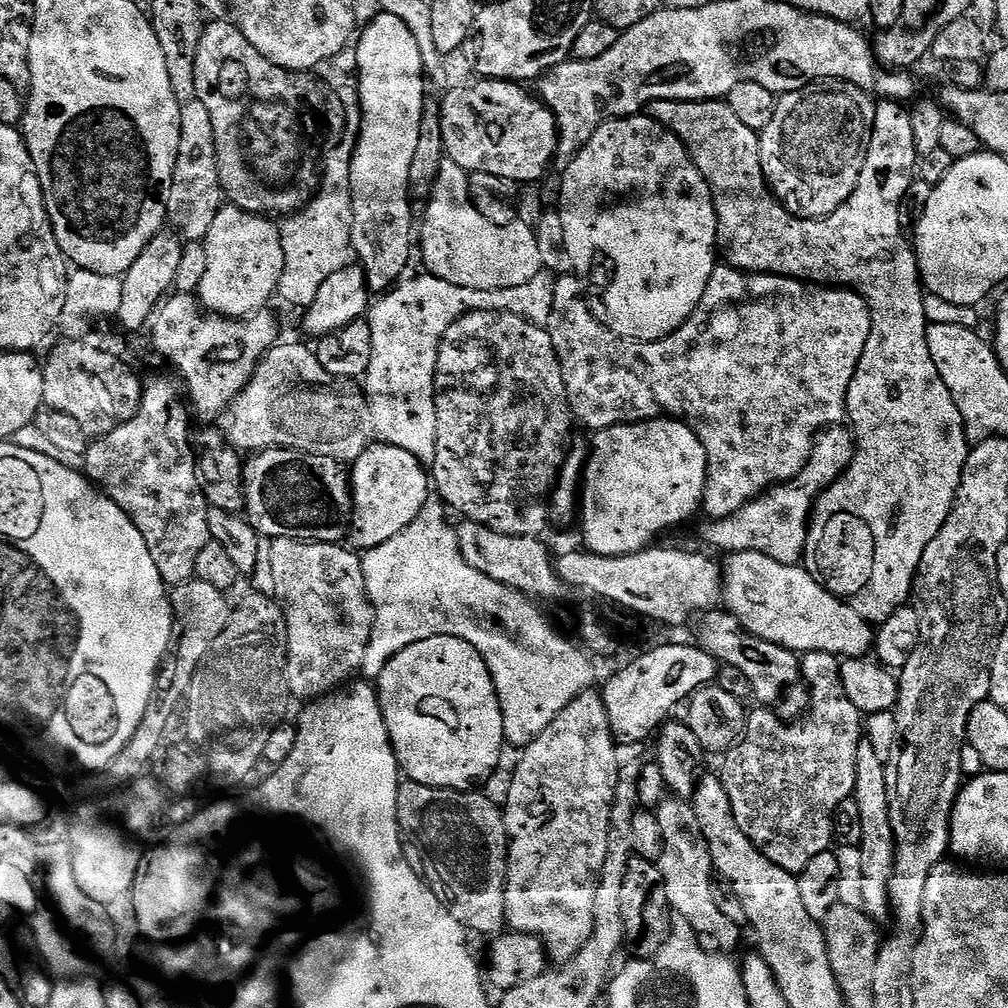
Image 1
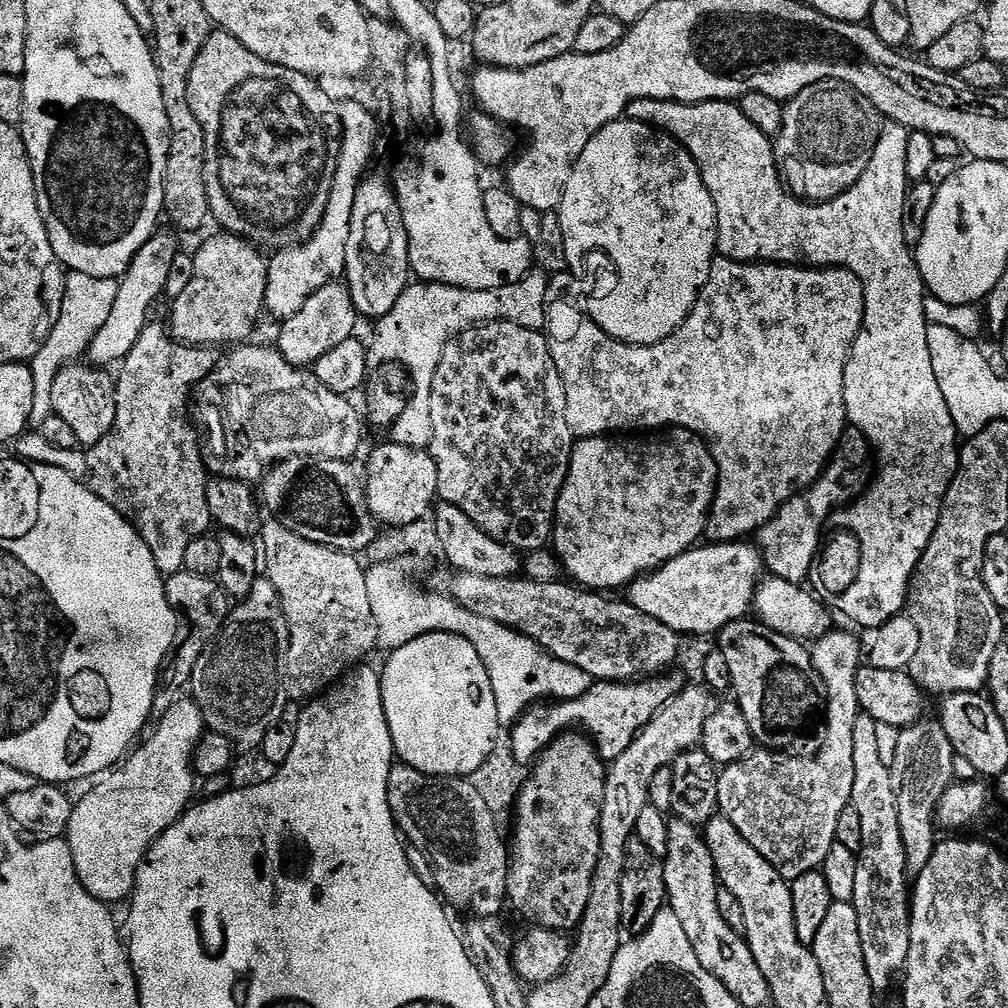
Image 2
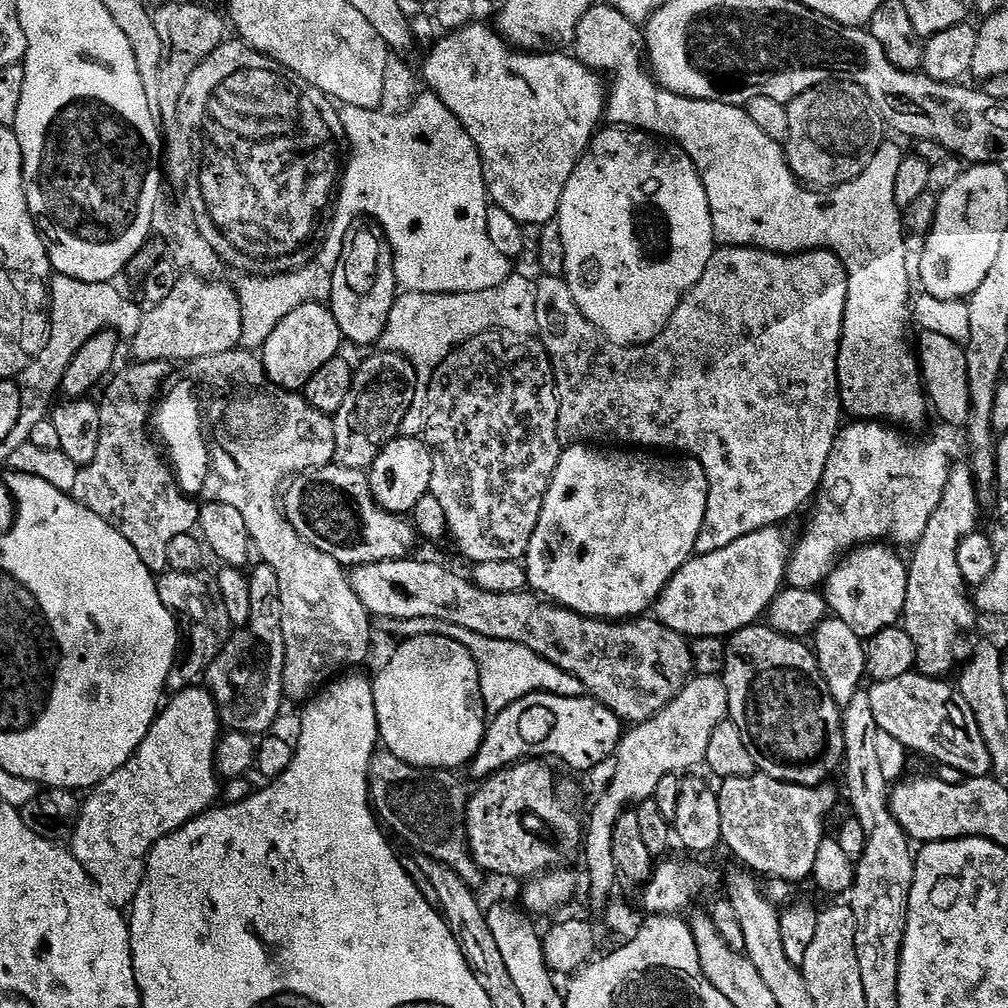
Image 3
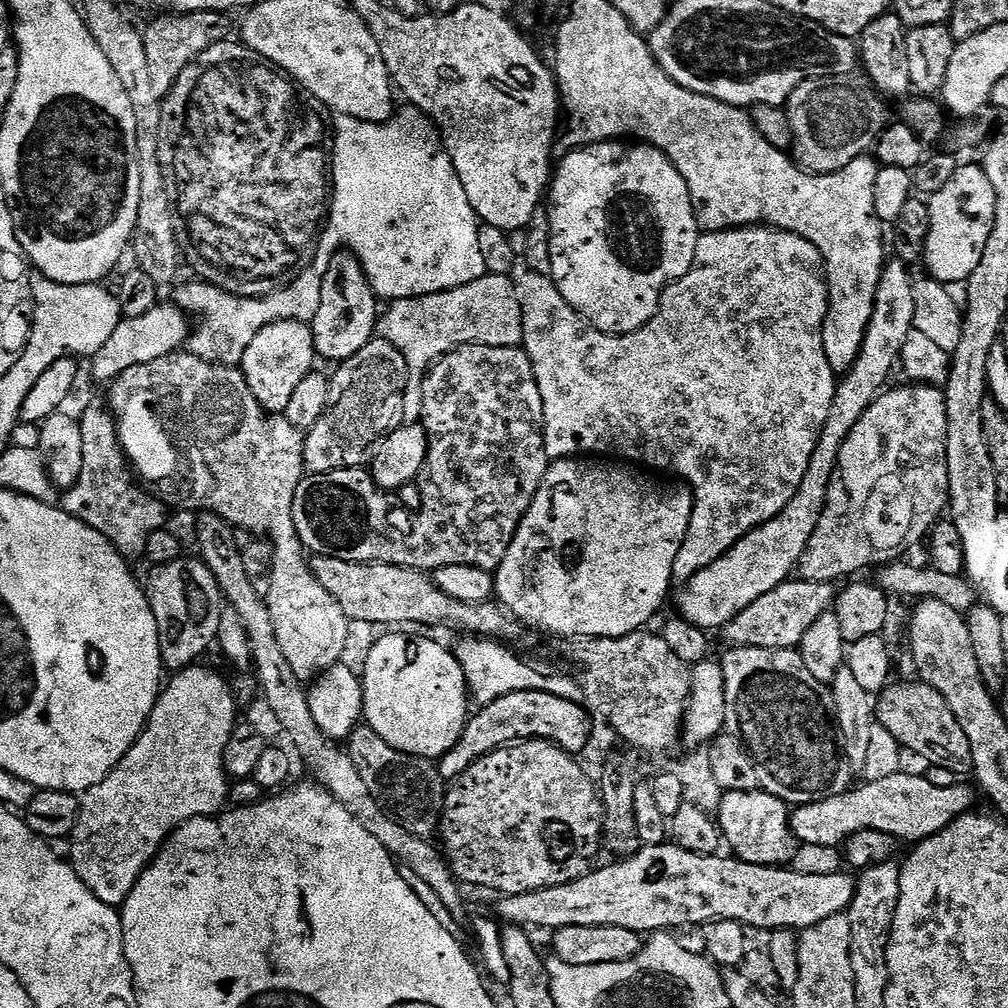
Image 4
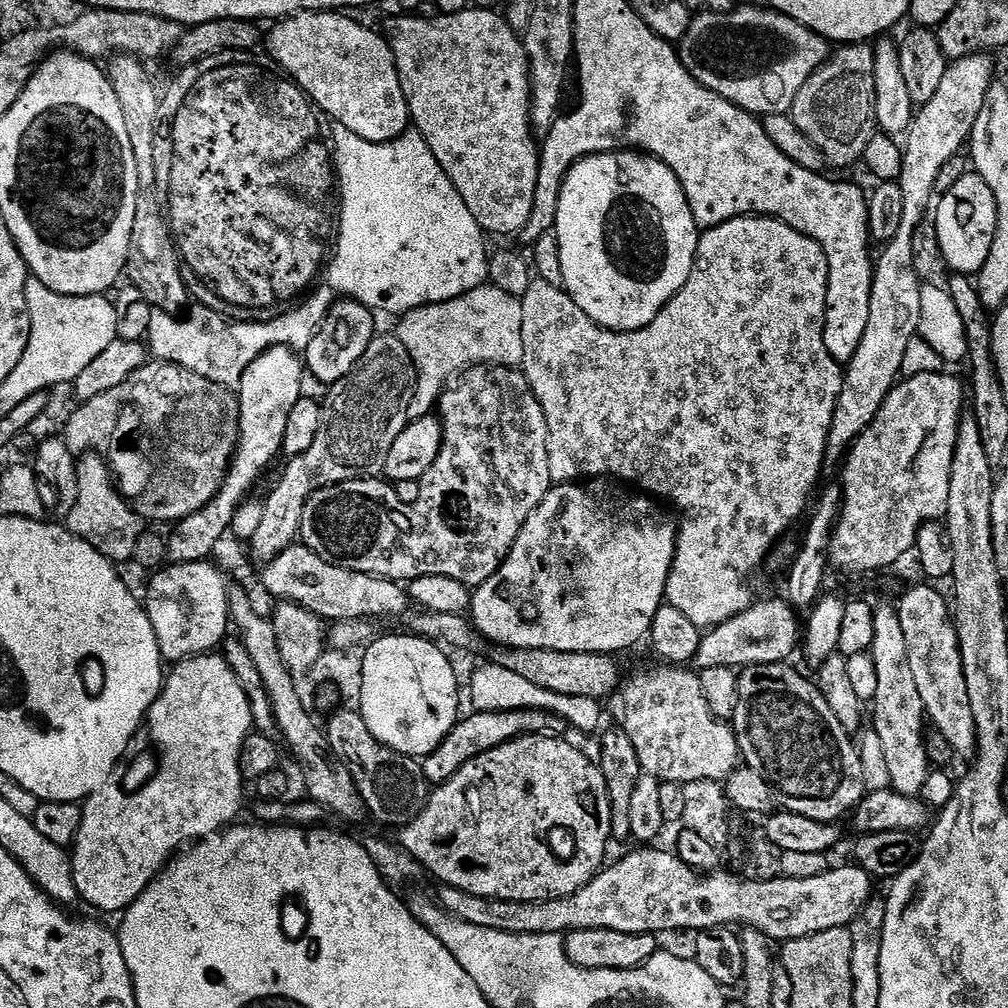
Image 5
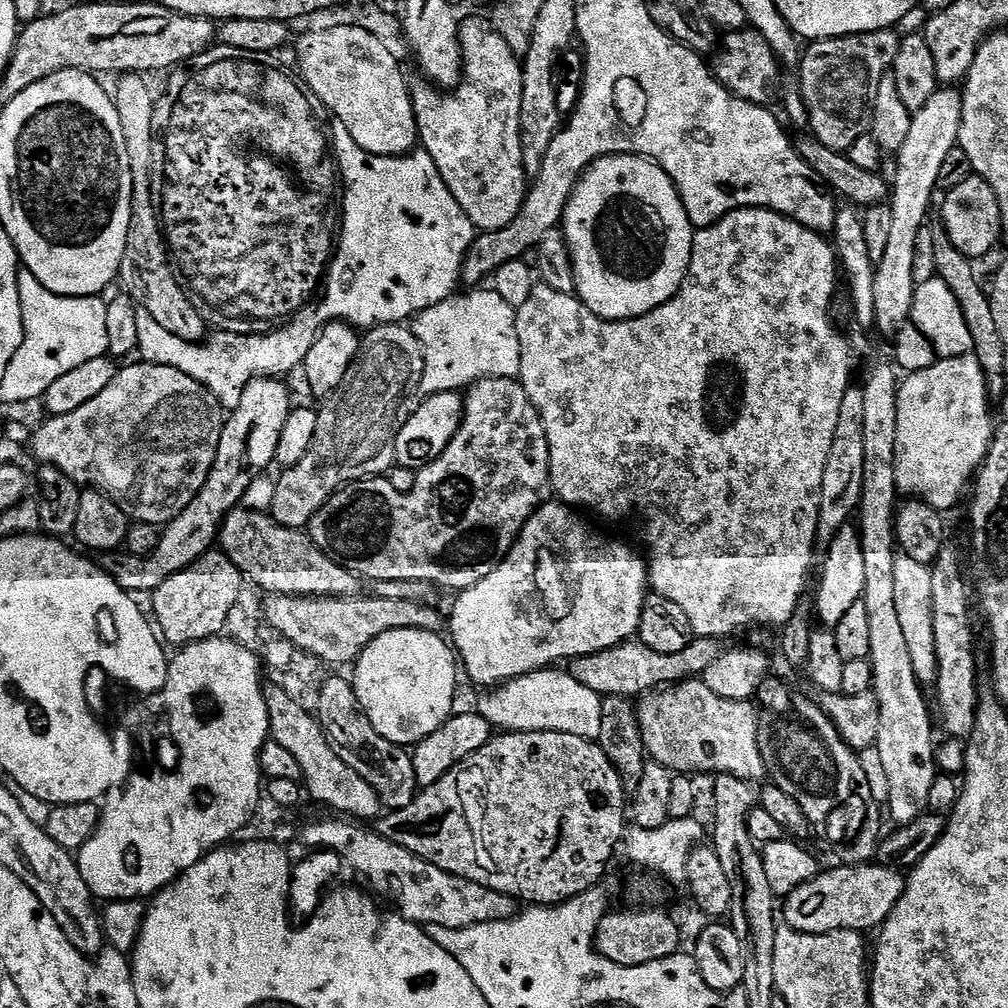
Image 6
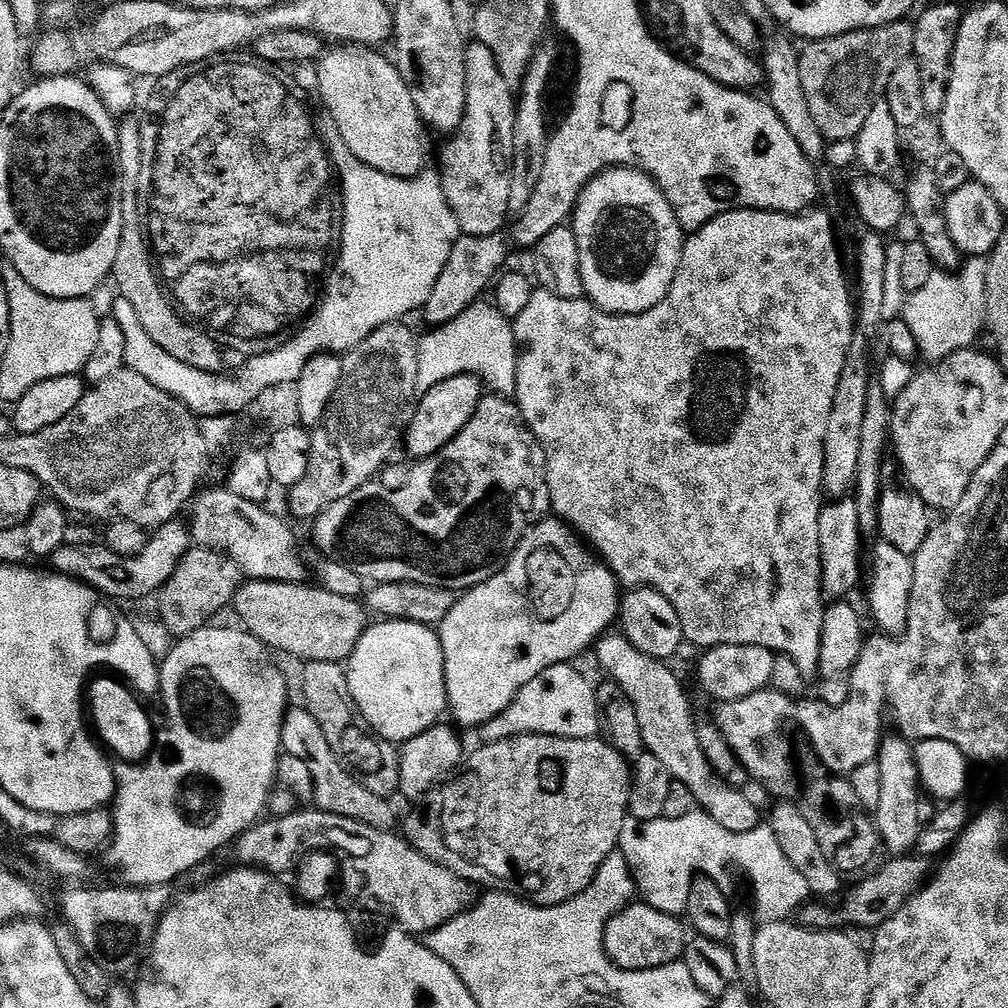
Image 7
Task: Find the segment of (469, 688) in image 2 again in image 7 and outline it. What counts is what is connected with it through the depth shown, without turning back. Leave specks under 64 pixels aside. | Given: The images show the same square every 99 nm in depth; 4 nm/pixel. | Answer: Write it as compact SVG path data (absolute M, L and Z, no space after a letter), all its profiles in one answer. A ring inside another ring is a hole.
M384 620L365 629L357 648L346 661L346 671L350 682L350 694L358 710L366 718L368 727L393 744L403 745L405 740L433 728L445 715L448 708L446 678L444 677L444 651L435 627L415 624L409 620Z

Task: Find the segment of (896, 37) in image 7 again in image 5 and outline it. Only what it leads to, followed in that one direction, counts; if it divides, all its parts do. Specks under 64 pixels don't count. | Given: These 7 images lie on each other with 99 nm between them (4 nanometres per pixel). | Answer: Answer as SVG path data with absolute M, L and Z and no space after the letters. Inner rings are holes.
M860 46L856 52L856 72L843 72L833 62L825 63L808 79L807 90L796 95L794 128L822 150L825 161L836 168L863 161L867 144L878 133L876 92L873 76L873 49Z

